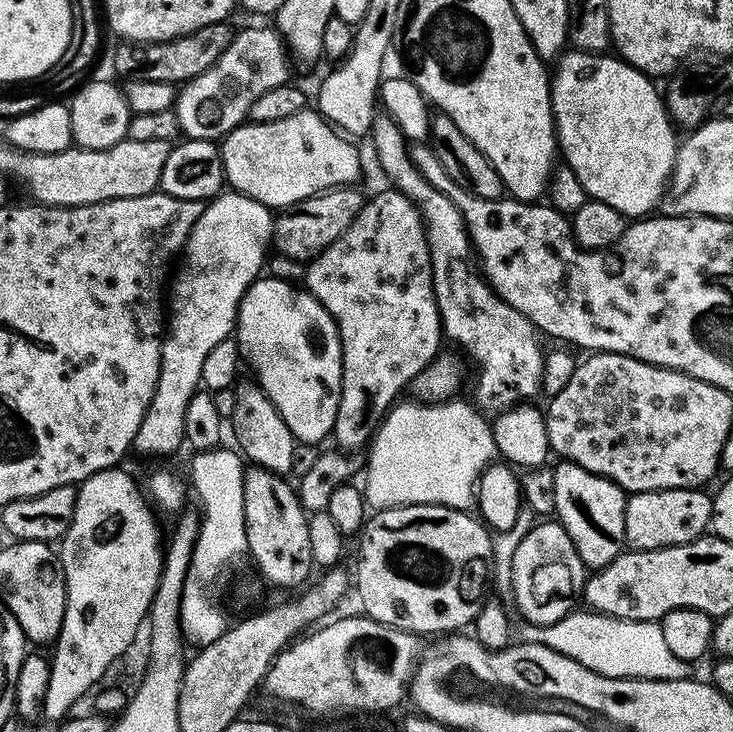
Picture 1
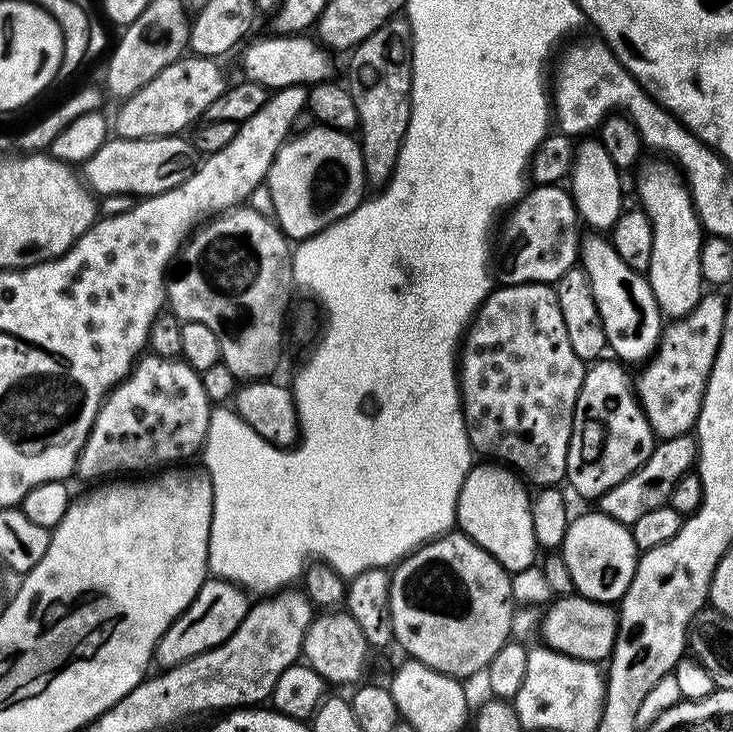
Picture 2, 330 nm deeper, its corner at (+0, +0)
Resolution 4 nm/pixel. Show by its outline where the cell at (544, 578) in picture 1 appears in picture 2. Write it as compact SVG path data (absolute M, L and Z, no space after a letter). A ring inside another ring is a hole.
M593 510L569 519L562 555L573 579L575 591L581 596L603 604L615 605L634 578L638 549L629 525L619 524L604 512Z

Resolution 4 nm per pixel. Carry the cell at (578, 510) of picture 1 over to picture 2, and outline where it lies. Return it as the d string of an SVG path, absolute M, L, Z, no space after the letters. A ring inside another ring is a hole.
M601 358L584 373L566 458L566 484L580 496L598 498L606 490L618 486L618 482L643 466L658 443L658 437L636 399L634 380L627 370L615 358Z

